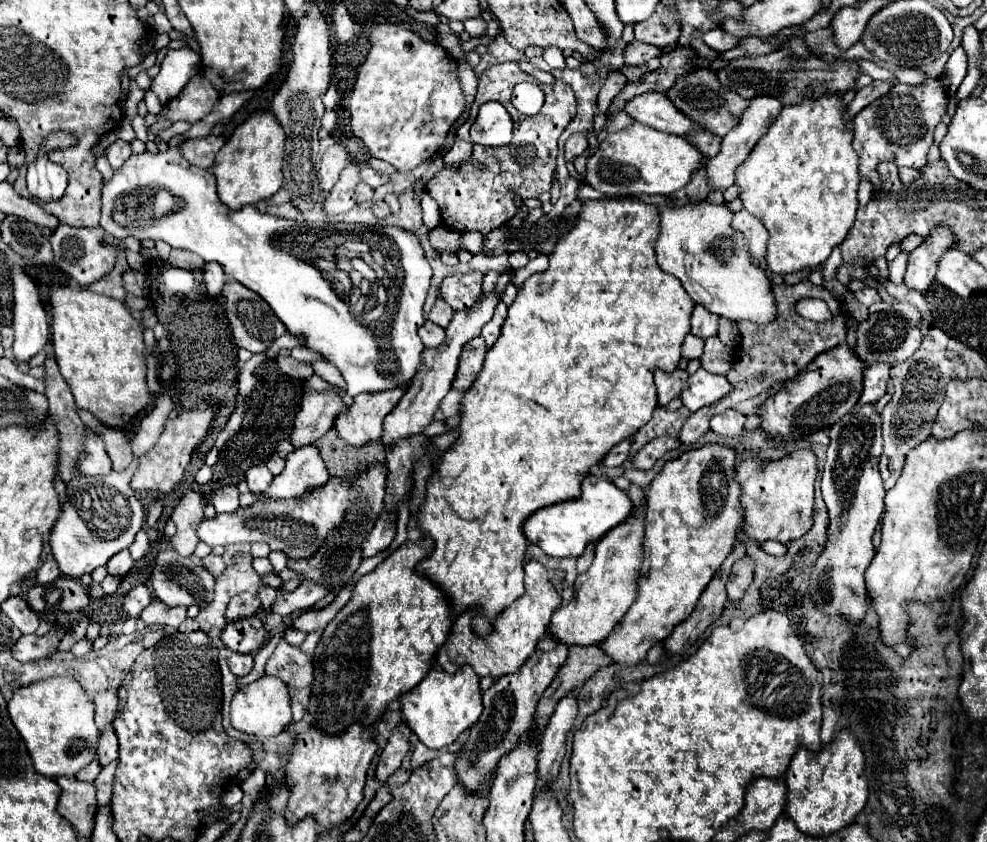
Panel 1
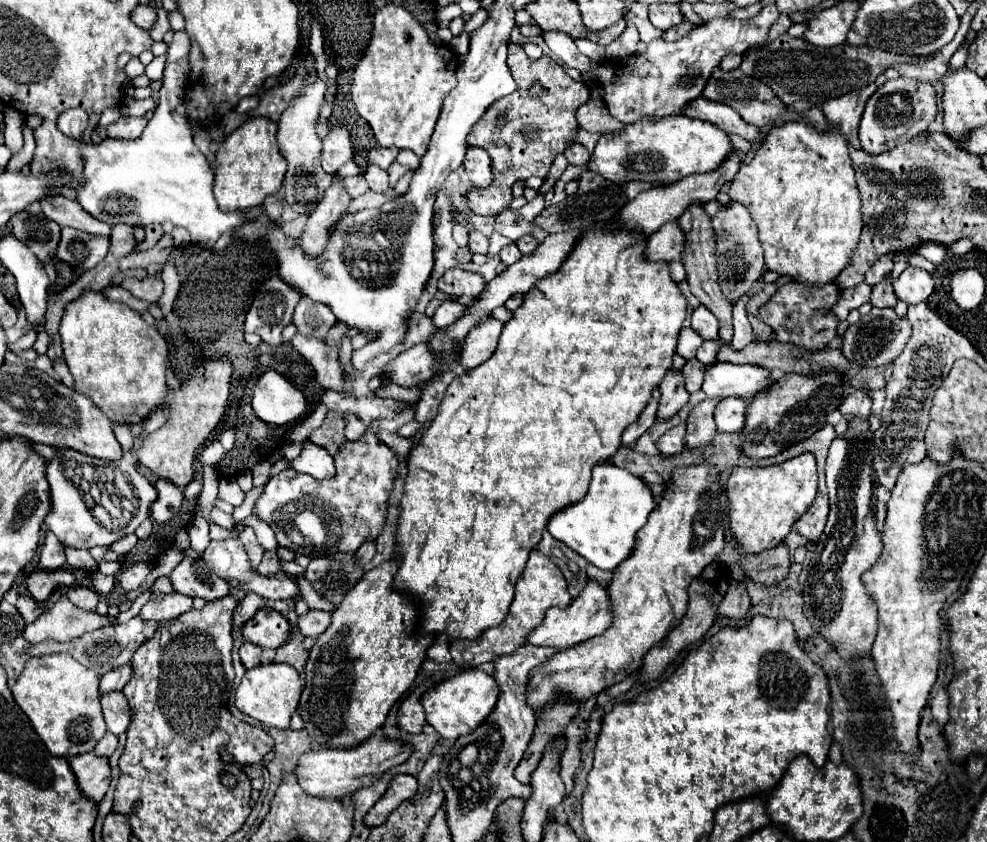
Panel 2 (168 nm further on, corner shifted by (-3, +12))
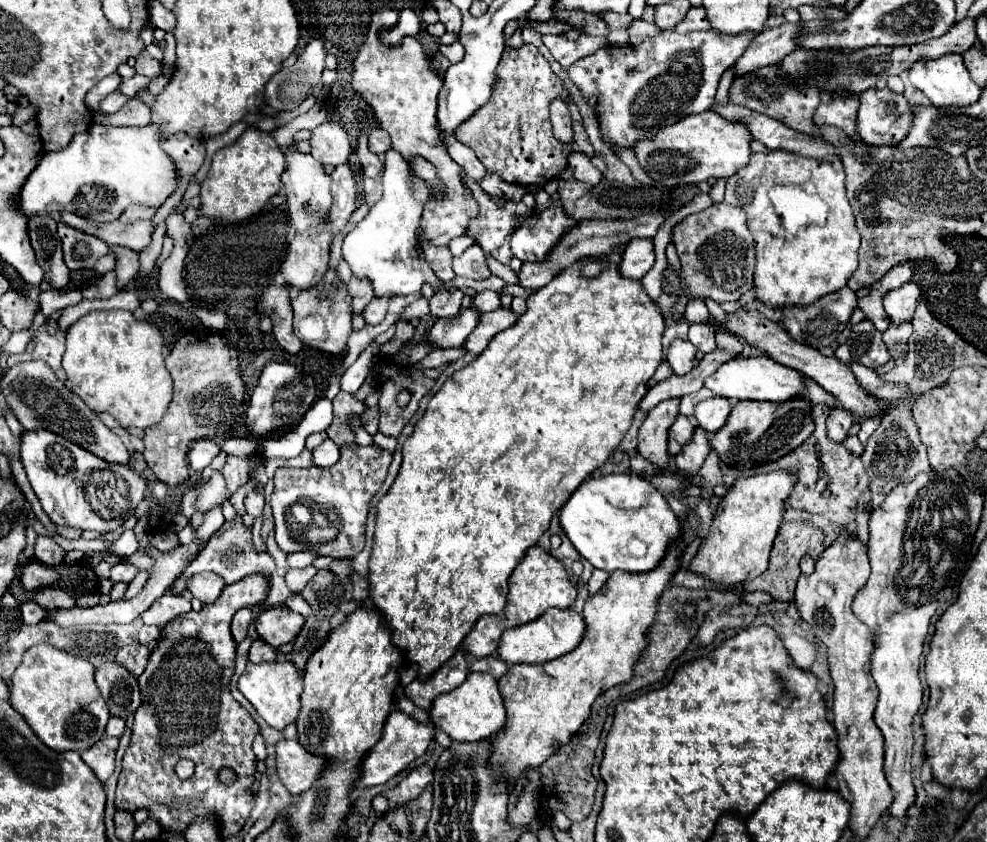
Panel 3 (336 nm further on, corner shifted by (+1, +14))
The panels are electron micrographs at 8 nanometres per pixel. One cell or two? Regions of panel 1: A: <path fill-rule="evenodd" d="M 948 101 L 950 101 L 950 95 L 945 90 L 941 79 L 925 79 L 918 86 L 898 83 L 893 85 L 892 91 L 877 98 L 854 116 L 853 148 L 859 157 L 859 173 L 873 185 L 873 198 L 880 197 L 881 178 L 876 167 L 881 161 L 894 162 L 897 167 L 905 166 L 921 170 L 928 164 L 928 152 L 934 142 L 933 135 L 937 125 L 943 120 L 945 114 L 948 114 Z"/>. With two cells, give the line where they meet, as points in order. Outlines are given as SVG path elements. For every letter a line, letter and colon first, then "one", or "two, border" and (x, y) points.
A: one

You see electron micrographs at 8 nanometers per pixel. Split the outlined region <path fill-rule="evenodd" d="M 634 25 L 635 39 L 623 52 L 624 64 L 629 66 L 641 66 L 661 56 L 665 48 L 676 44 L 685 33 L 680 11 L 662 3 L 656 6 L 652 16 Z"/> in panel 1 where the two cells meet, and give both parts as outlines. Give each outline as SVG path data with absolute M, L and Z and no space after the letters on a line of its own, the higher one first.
M662 3L656 6L652 16L634 25L634 40L652 44L662 50L676 44L679 37L685 33L682 28L680 11Z
M633 40L627 44L623 52L623 58L625 58L624 64L628 64L629 66L641 66L642 64L646 64L645 62L648 62L651 58L661 56L662 53L662 49L652 46L652 44Z

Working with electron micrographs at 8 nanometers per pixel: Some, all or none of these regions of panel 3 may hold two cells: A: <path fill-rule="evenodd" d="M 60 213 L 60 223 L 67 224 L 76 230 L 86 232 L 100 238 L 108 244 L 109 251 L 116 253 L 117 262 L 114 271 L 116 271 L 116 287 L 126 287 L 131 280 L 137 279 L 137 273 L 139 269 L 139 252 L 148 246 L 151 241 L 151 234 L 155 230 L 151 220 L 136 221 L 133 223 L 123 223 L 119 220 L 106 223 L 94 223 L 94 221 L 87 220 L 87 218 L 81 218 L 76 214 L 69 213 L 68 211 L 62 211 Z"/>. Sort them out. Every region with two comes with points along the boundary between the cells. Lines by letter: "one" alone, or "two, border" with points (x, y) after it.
A: two, border (109, 247), (111, 245), (127, 246), (138, 252)

